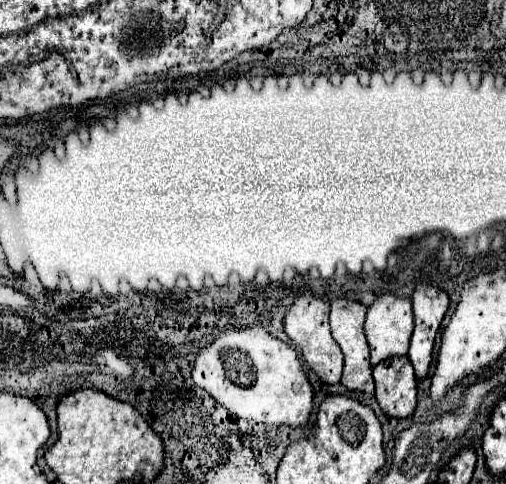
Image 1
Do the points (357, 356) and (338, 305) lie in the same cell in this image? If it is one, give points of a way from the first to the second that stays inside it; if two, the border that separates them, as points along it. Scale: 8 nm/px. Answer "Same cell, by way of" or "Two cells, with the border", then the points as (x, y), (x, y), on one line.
Same cell, by way of (338, 311)

